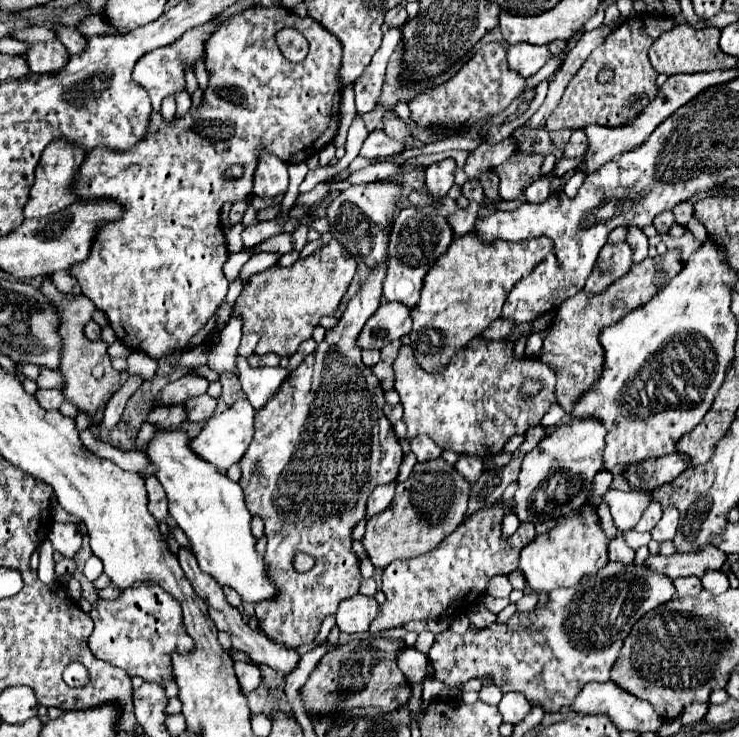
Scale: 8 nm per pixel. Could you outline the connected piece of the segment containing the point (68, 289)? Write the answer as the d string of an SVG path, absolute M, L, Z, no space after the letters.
M57 271L51 275L51 279L53 279L53 285L57 287L57 291L65 291L65 295L81 295L77 281L67 271Z

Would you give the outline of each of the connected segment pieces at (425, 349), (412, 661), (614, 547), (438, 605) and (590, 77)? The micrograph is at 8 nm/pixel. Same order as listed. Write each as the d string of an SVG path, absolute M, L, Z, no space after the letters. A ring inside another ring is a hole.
M475 233L453 239L449 251L445 251L445 255L429 269L429 275L425 275L421 299L413 307L413 329L409 339L417 363L429 373L445 369L457 351L499 319L505 297L513 285L529 275L551 249L553 241L549 237L517 243L493 241L491 245L479 241Z
M407 647L405 651L399 653L399 669L405 673L411 685L417 685L427 677L427 663L429 663L427 655L419 653L413 647Z
M619 531L609 543L609 561L621 561L627 565L633 559L635 559L635 551L625 543L625 531Z
M499 501L493 507L477 511L475 517L459 525L437 549L415 559L393 561L383 571L381 589L385 593L385 603L379 607L369 633L403 627L417 619L449 617L465 603L479 599L493 577L515 571L519 567L521 549L535 537L535 527L531 523L523 523L513 537L501 539L503 511L505 505Z
M639 13L631 17L627 23L623 23L615 33L611 33L601 47L597 47L589 59L581 65L577 75L569 81L565 87L565 95L561 97L557 109L547 119L547 131L557 129L583 129L589 123L599 125L625 125L633 121L647 105L649 99L657 95L657 73L649 63L647 51L651 43L665 31L673 27L673 21L669 17L659 17L651 13ZM603 65L609 65L615 69L613 81L601 85L597 81L597 73Z

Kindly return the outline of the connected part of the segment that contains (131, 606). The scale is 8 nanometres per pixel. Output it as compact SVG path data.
M135 583L127 591L121 591L115 601L101 599L93 605L91 619L95 629L89 637L89 649L95 657L125 669L131 677L139 675L159 685L173 681L171 653L187 653L193 647L193 639L181 623L179 603L155 583Z

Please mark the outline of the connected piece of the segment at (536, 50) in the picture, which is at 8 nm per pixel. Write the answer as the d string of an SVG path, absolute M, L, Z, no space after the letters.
M517 43L507 49L509 69L521 73L523 77L531 77L533 73L537 73L547 63L549 57L551 53L547 47L537 47L529 43Z

